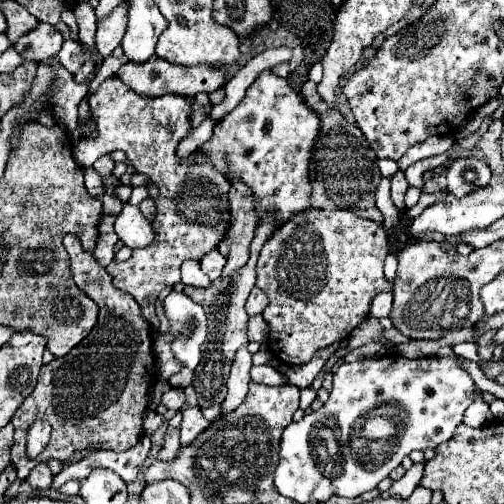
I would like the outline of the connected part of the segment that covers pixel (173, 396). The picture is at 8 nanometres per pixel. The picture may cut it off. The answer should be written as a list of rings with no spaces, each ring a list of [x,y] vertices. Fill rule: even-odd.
[[[170,389],[170,391],[166,391],[164,395],[162,395],[162,405],[166,407],[166,409],[172,409],[172,411],[178,411],[178,409],[182,409],[182,405],[184,405],[184,393],[182,393],[182,389]]]

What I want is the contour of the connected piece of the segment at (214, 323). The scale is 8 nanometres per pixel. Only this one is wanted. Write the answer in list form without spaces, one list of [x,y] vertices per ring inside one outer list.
[[[258,225],[254,241],[250,245],[250,259],[248,263],[232,277],[232,279],[216,279],[210,283],[206,289],[196,289],[196,287],[186,287],[184,293],[190,295],[200,305],[206,305],[206,313],[210,313],[210,335],[206,341],[206,349],[202,349],[202,361],[198,363],[198,369],[194,369],[194,389],[198,397],[198,407],[210,407],[210,405],[220,405],[222,399],[226,397],[226,377],[230,373],[234,353],[238,347],[248,343],[246,335],[246,323],[248,323],[248,313],[244,311],[244,301],[254,287],[256,281],[256,259],[262,249],[262,245],[270,239],[270,225]]]

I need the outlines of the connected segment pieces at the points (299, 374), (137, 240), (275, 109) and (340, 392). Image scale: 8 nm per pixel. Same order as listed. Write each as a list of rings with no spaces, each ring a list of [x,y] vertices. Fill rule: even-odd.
[[[340,341],[338,345],[330,345],[326,349],[320,349],[314,353],[314,357],[306,363],[306,365],[300,365],[300,367],[292,367],[288,373],[286,373],[286,381],[296,385],[298,389],[304,389],[304,387],[310,387],[310,383],[314,381],[316,373],[322,369],[322,365],[328,361],[328,357],[336,351],[336,349],[342,349],[342,347],[348,347],[348,341]]]
[[[126,203],[114,223],[114,231],[118,235],[118,239],[130,247],[130,249],[142,249],[152,245],[150,241],[154,241],[154,229],[150,225],[150,221],[140,213],[138,207]]]
[[[262,71],[248,87],[246,97],[216,123],[212,137],[196,157],[206,157],[228,181],[240,179],[254,197],[258,223],[270,215],[274,229],[280,229],[290,217],[310,209],[310,159],[318,131],[318,115],[306,107],[288,79]]]
[[[390,353],[384,357],[342,363],[334,373],[328,401],[318,411],[284,429],[274,485],[284,497],[296,503],[326,501],[332,495],[358,497],[364,491],[376,489],[376,485],[414,449],[424,451],[448,441],[454,435],[454,429],[462,423],[462,415],[472,401],[474,381],[454,359],[448,357],[406,359],[398,353]]]

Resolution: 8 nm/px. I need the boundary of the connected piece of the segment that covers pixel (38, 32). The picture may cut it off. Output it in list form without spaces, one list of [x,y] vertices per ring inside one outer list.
[[[38,23],[38,27],[30,35],[20,37],[14,49],[28,61],[44,61],[60,51],[62,41],[64,39],[60,31],[56,31],[56,27],[48,23]]]

